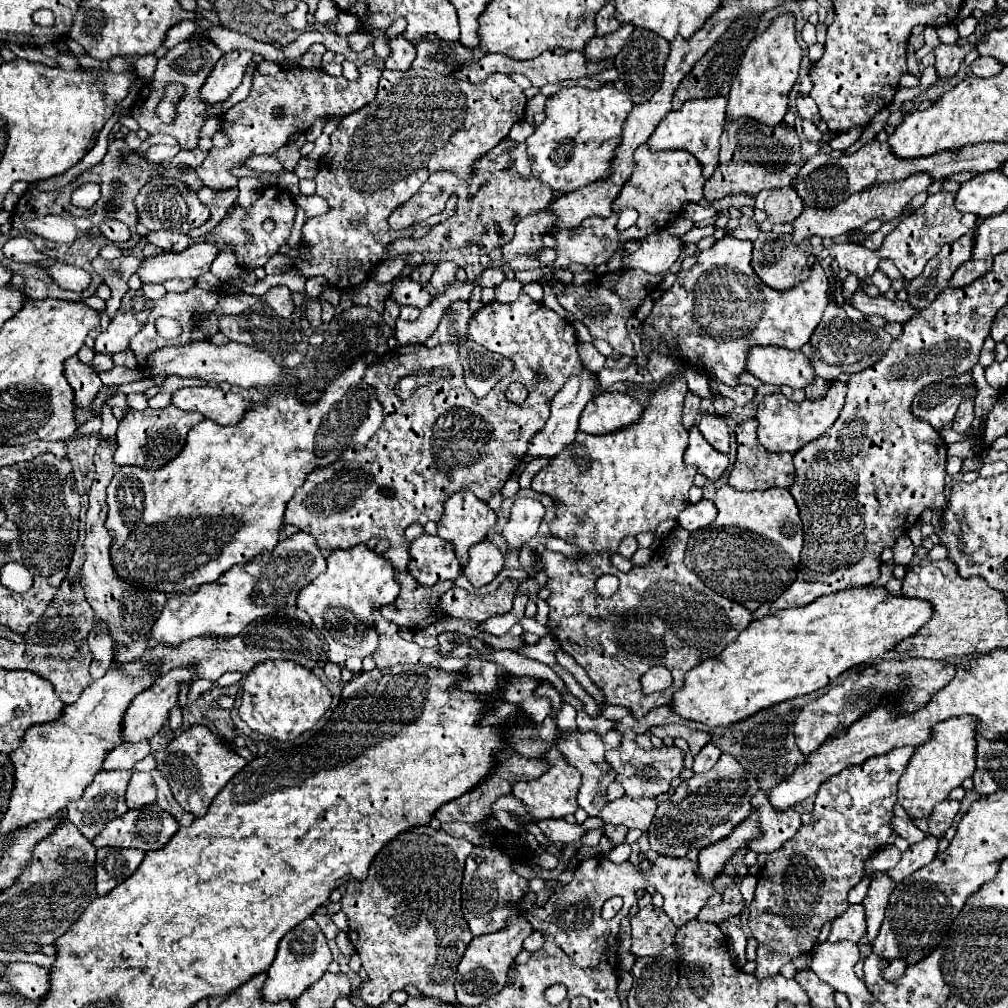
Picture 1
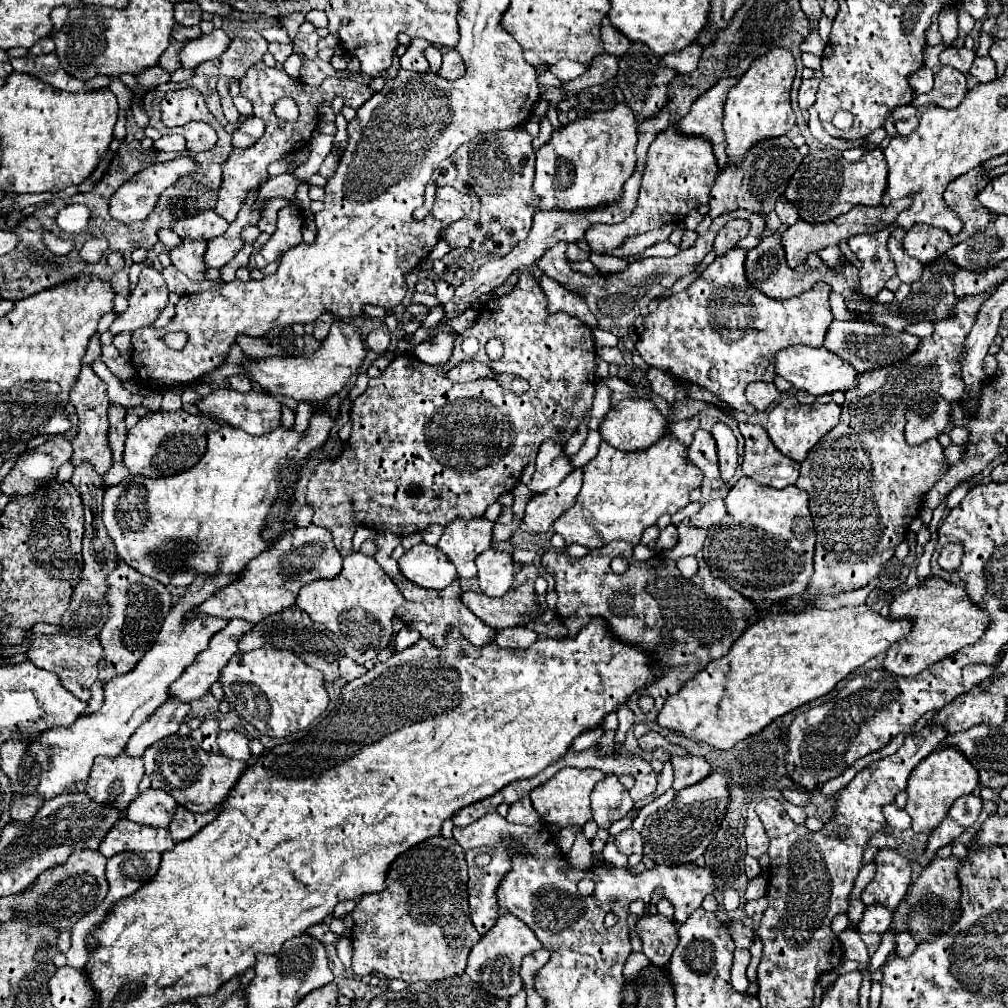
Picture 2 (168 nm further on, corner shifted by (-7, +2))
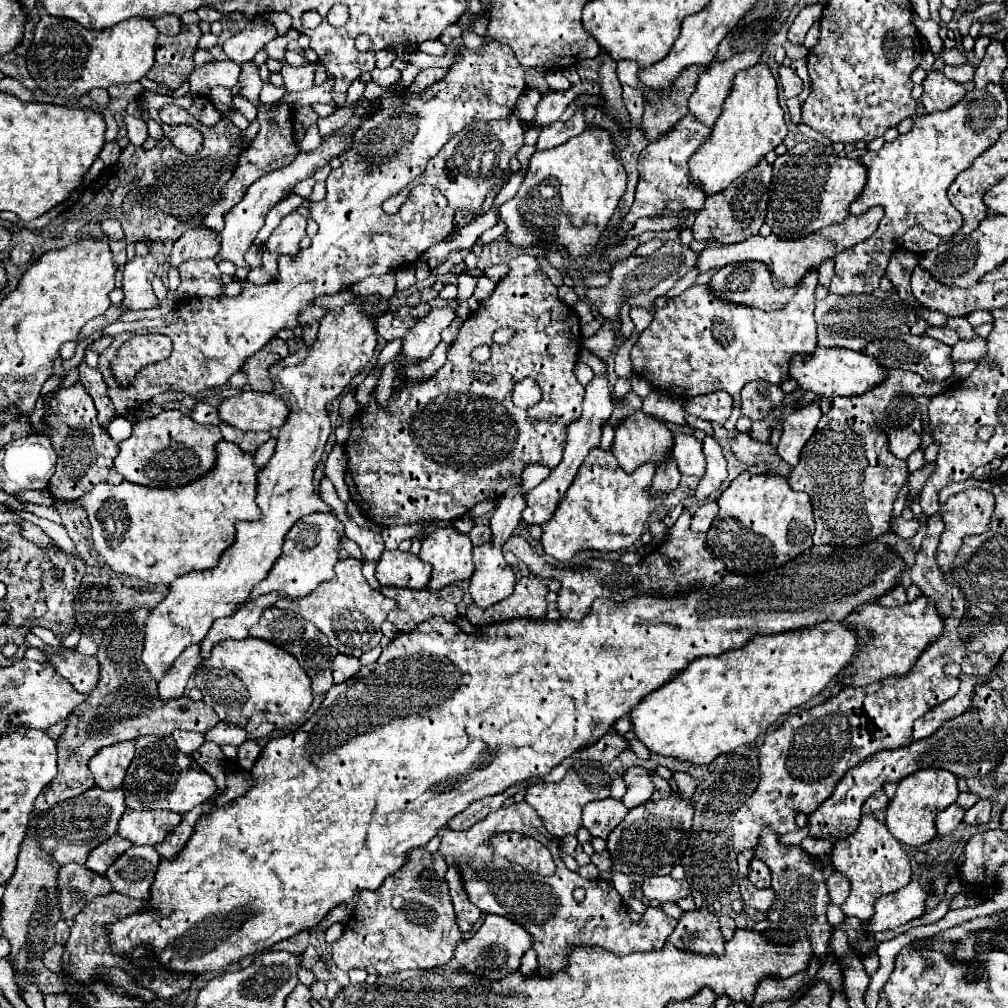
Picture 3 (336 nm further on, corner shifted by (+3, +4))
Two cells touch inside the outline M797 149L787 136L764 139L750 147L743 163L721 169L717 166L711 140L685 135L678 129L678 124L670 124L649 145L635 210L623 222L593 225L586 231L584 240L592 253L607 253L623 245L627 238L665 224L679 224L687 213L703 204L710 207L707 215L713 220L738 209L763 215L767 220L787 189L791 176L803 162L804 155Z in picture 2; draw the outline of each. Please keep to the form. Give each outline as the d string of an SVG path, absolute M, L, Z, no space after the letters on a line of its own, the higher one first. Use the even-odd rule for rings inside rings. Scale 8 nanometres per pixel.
M670 124L649 145L635 210L623 222L593 225L586 231L584 240L592 253L602 254L623 245L627 238L642 235L665 224L679 224L687 213L709 203L712 187L720 171L722 169L717 166L711 140L685 135L678 129L678 124Z
M787 136L764 139L752 145L743 163L738 166L726 166L720 171L710 193L707 215L715 220L724 213L743 209L763 215L763 219L767 220L769 213L774 211L777 200L782 198L787 189L791 176L803 162L804 155L797 149Z

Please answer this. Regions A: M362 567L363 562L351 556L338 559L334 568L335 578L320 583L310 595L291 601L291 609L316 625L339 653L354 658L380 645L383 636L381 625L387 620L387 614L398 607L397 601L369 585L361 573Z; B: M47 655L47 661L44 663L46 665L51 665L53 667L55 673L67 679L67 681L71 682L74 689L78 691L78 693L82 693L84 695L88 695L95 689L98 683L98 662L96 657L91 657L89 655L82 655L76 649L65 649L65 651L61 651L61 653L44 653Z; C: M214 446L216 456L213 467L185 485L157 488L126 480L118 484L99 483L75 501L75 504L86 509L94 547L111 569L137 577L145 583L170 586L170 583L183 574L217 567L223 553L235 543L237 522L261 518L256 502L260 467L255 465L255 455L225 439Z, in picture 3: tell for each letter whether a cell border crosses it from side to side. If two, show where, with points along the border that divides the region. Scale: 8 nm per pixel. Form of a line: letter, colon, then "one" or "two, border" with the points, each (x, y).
A: one
B: one
C: one

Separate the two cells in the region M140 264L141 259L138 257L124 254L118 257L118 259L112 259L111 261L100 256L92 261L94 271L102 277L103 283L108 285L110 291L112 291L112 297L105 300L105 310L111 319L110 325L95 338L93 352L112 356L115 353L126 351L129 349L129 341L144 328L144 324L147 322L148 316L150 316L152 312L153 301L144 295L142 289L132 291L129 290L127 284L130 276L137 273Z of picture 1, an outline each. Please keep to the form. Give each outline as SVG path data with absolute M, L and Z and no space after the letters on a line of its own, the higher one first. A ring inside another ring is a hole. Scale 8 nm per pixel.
M124 255L118 259L104 259L100 256L92 261L92 265L96 274L100 275L103 283L110 287L111 296L105 300L105 310L110 319L116 314L116 310L121 307L121 300L129 286L127 284L131 275L137 273L138 267L141 264L141 259L134 255Z
M142 289L127 291L110 325L95 338L93 352L112 356L129 349L129 341L144 328L152 308L153 301Z

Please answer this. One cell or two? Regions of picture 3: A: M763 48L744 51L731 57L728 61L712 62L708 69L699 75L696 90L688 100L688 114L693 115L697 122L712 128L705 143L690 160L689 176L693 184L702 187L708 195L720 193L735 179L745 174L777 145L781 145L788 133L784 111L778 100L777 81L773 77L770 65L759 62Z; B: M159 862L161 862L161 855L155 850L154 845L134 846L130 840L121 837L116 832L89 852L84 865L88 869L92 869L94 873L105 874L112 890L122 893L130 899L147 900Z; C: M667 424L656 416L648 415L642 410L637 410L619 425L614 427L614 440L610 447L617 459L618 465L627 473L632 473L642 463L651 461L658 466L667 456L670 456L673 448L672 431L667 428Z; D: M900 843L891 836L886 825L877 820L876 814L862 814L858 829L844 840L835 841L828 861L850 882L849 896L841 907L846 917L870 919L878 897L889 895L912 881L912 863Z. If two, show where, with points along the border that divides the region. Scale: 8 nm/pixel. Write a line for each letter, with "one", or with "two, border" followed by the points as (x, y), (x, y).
A: two, border (759, 62), (742, 69), (732, 78), (730, 90), (712, 128)
B: two, border (134, 846), (127, 848), (121, 853), (105, 870), (105, 873)
C: one
D: one

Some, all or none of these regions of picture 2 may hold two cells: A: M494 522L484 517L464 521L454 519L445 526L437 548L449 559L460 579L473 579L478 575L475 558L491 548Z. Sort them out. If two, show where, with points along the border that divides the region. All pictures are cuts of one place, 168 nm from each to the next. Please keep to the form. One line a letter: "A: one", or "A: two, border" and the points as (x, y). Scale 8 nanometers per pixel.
A: one

